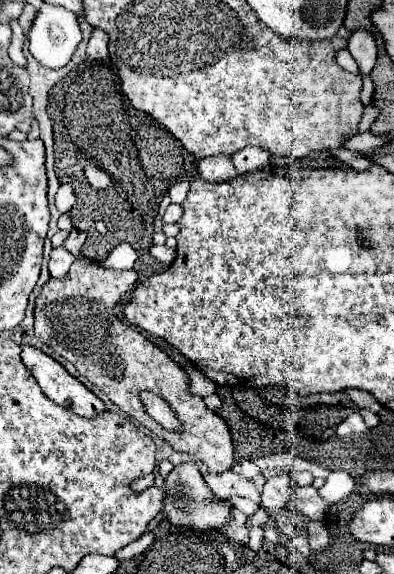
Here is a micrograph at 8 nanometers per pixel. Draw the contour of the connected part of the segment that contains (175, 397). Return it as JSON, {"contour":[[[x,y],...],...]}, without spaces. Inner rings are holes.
{"contour":[[[88,257],[74,259],[66,277],[50,279],[42,285],[34,309],[34,333],[40,341],[50,345],[56,355],[70,361],[94,387],[104,391],[108,399],[120,407],[120,411],[136,417],[176,451],[202,461],[210,473],[224,473],[236,465],[226,421],[208,409],[202,403],[202,397],[188,391],[188,375],[176,361],[150,343],[138,329],[122,323],[116,315],[116,305],[134,289],[136,281],[136,271],[106,269]],[[142,391],[156,393],[170,405],[180,421],[180,431],[164,429],[144,411],[144,403],[140,401]]]}

